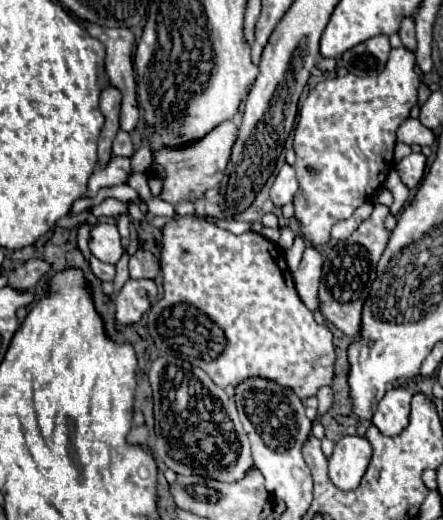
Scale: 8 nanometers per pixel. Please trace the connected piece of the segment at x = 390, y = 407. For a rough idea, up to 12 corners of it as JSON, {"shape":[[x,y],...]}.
{"shape":[[389,390],[373,424],[381,434],[401,434],[409,426],[411,392]]}

